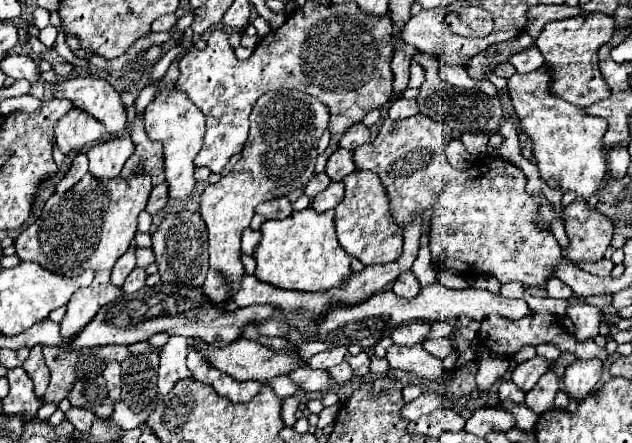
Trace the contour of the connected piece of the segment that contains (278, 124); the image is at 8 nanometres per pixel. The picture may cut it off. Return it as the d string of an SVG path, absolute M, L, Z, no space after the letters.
M268 91L258 99L250 113L250 135L240 161L216 185L202 193L200 213L210 235L210 267L222 271L230 293L238 291L244 275L240 261L240 237L254 217L254 207L280 195L304 187L312 179L318 157L318 141L326 131L330 111L316 97L302 91Z

